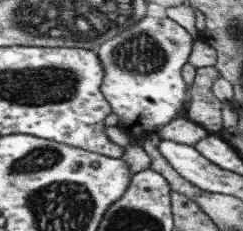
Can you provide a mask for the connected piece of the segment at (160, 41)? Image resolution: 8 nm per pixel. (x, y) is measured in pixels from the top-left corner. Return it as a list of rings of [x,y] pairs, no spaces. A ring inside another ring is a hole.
[[[142,17],[130,28],[123,29],[111,39],[104,41],[100,47],[96,47],[96,55],[100,61],[103,72],[99,91],[106,103],[110,105],[112,113],[118,117],[116,125],[122,130],[130,142],[140,142],[148,139],[156,129],[170,123],[176,113],[183,108],[186,102],[186,89],[188,85],[181,77],[182,67],[187,62],[194,41],[184,28],[170,19],[156,19],[156,17]]]

